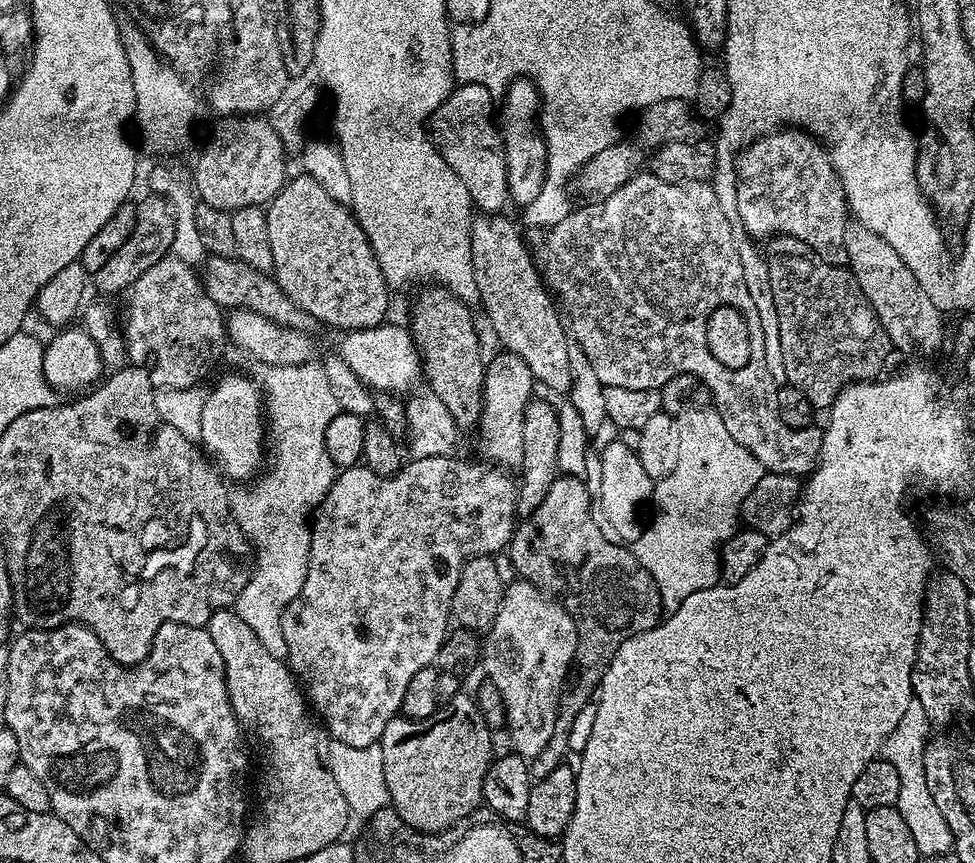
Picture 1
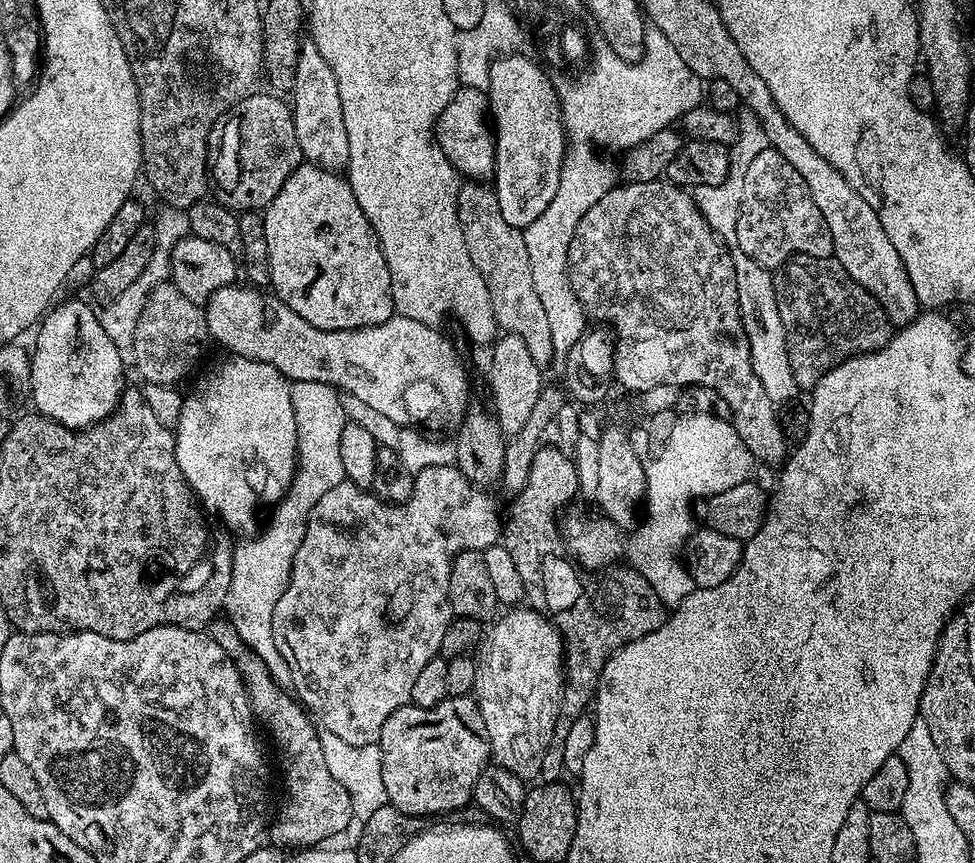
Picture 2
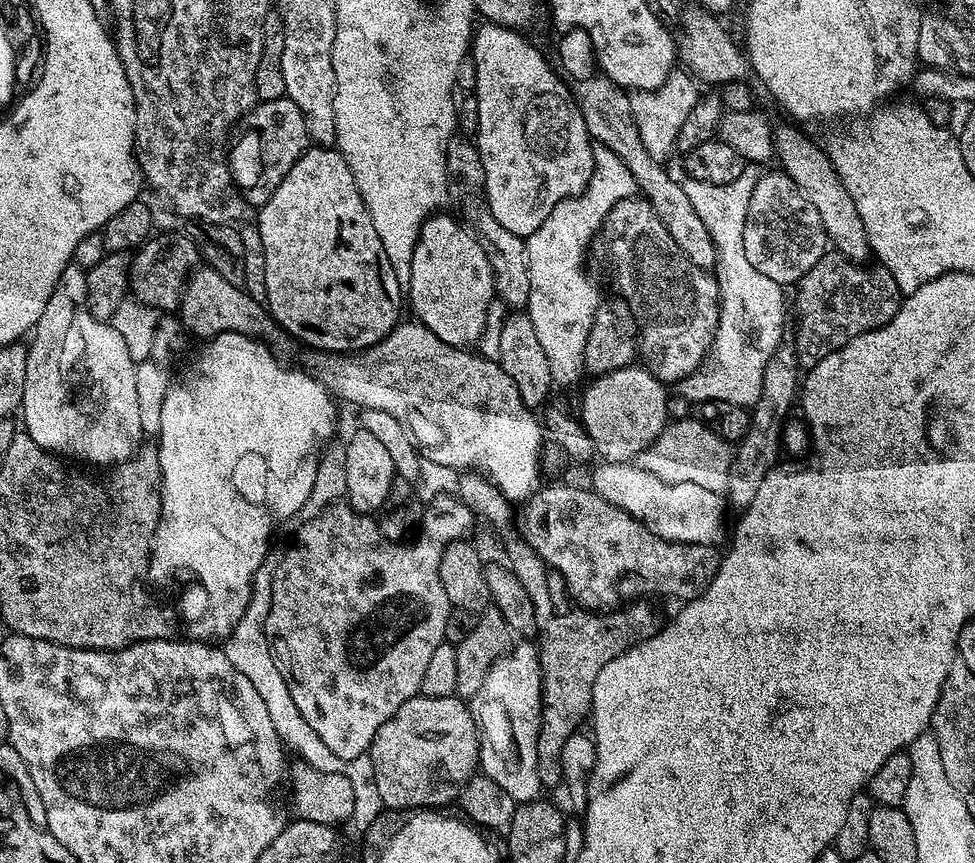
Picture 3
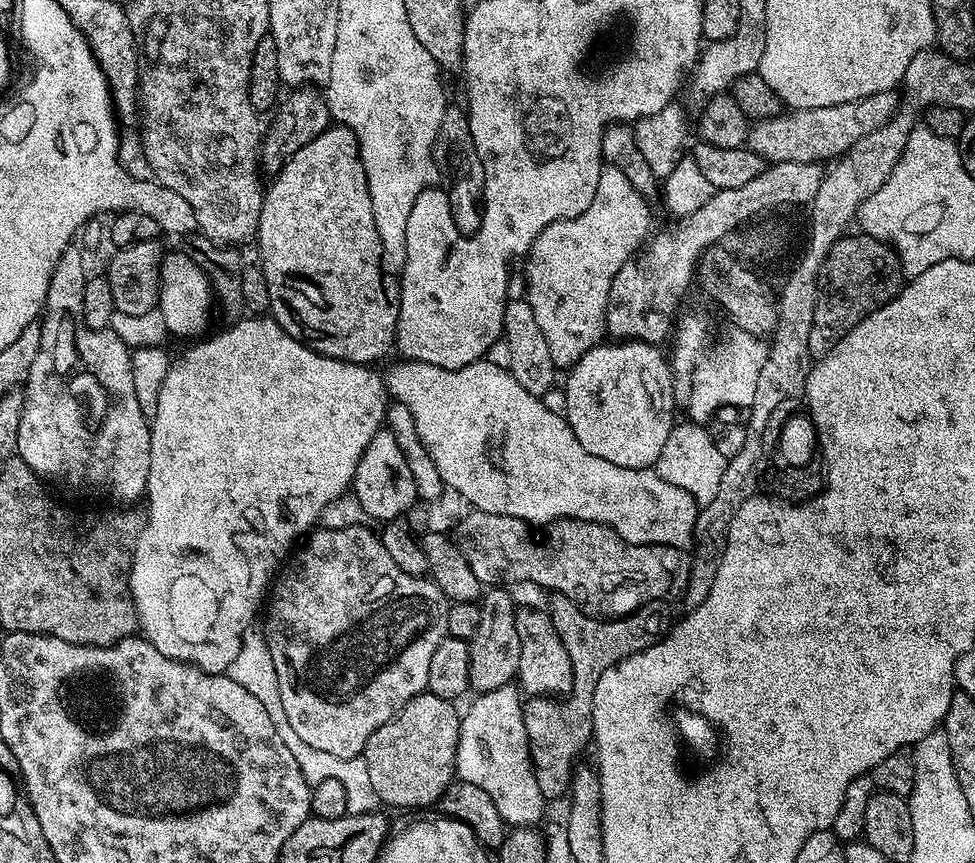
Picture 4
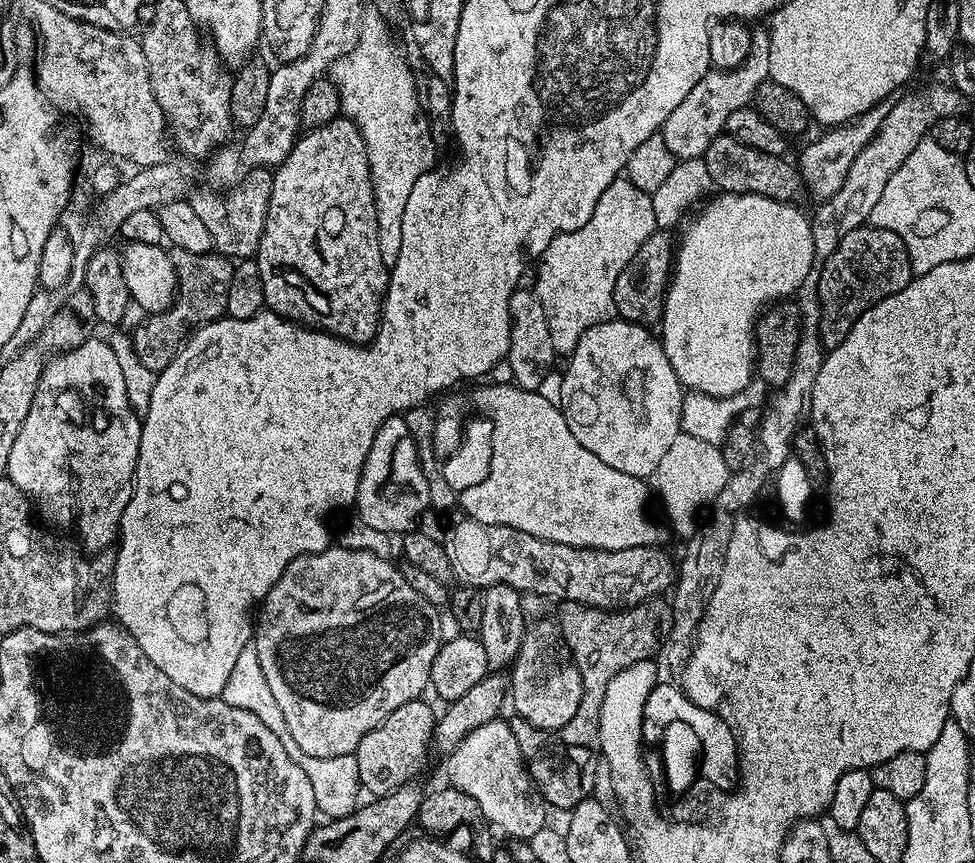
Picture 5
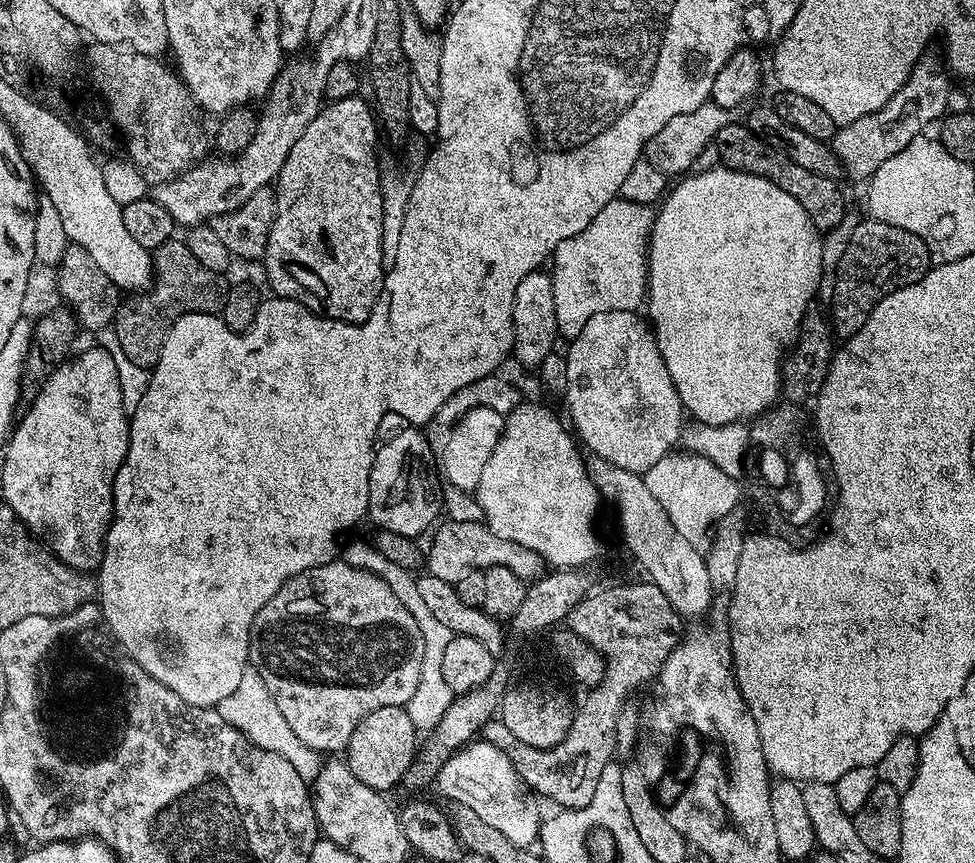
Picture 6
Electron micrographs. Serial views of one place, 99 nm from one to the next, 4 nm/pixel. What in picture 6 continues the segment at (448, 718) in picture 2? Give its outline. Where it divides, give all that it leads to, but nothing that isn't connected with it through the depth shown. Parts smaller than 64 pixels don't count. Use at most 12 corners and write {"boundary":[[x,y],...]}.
{"boundary":[[382,706],[354,726],[346,763],[384,794],[416,759],[407,707]]}

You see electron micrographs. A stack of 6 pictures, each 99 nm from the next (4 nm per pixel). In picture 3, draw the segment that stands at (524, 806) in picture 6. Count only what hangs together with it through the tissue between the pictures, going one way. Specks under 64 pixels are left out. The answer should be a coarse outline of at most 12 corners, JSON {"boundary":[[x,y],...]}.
{"boundary":[[537,645],[496,659],[470,707],[479,771],[517,804],[542,792]]}

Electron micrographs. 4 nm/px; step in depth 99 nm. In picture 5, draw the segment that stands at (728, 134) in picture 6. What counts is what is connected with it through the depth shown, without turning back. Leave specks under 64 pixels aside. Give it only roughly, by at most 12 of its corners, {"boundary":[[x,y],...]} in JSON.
{"boundary":[[727,134],[702,159],[721,193],[792,202],[800,170]]}

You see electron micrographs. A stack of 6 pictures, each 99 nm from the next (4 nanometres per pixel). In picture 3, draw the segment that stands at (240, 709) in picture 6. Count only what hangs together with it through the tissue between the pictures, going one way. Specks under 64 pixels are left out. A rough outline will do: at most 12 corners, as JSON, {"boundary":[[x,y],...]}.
{"boundary":[[256,571],[250,602],[223,645],[258,690],[289,753],[350,778],[378,797],[374,770],[343,760],[298,714],[268,645],[270,572]]}

